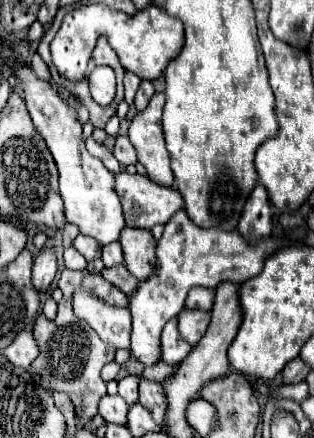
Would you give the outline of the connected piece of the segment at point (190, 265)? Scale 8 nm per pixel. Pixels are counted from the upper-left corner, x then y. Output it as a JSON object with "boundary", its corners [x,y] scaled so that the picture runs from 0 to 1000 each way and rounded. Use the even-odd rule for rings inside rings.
{"boundary":[[[570,479],[525,516],[525,530],[500,557],[500,603],[487,626],[443,644],[443,653],[411,671],[411,712],[424,726],[417,753],[417,804],[462,836],[494,831],[506,822],[506,758],[519,740],[564,721],[583,708],[589,676],[602,658],[691,658],[710,644],[774,648],[793,635],[818,630],[844,603],[857,575],[876,575],[895,553],[857,543],[850,553],[787,557],[761,530],[717,530],[697,521],[640,525],[608,511],[596,484]]]}

